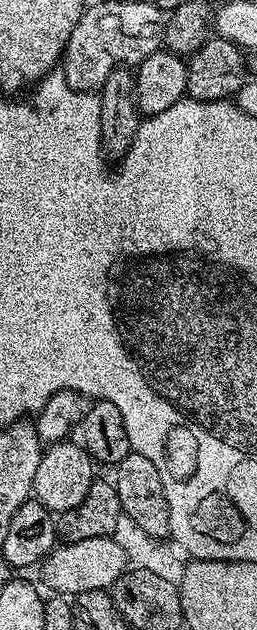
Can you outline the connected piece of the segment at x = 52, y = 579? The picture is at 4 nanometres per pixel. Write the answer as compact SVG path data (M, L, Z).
M115 538L101 541L55 542L46 550L40 560L42 566L42 583L40 587L47 596L56 599L78 599L84 593L109 590L127 570L126 553Z

